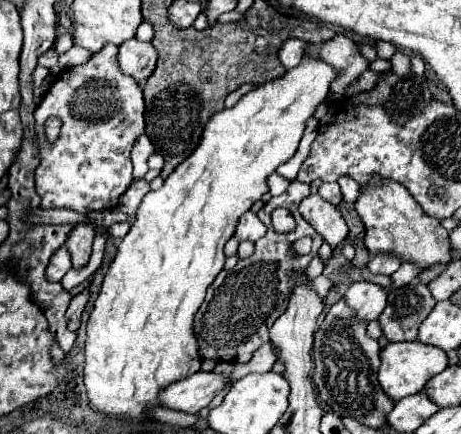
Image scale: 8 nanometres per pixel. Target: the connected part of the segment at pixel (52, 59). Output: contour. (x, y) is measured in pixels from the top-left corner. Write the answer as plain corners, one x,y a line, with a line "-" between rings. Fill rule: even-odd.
50,49
46,55
42,55
42,57
40,57
40,61
38,61
38,65
48,67
48,69
50,69
54,75
62,71
62,67
58,65
58,53
56,53
54,49

